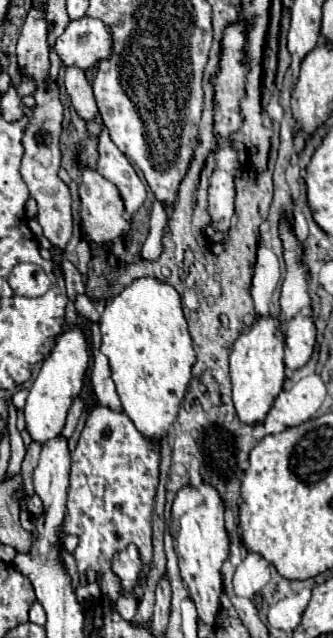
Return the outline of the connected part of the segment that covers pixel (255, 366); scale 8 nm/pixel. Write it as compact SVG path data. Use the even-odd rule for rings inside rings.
M256 318L256 322L244 330L244 334L236 340L234 350L230 354L230 376L232 376L232 400L238 412L240 422L248 426L256 426L264 414L268 414L268 406L272 406L272 398L280 394L286 374L284 374L284 336L280 332L280 322L272 318Z

